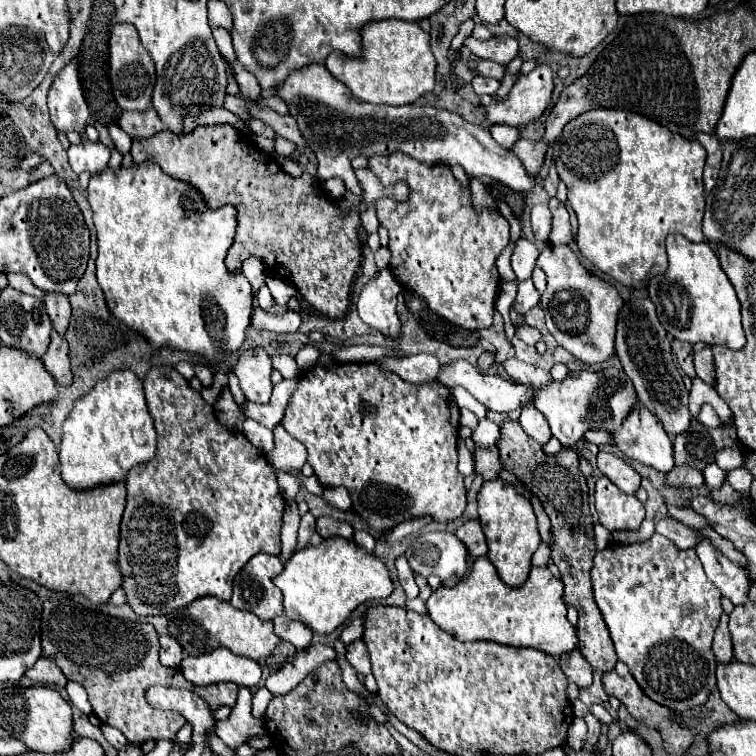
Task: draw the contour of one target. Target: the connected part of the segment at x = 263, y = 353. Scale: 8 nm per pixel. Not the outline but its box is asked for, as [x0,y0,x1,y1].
[232,347,272,404]

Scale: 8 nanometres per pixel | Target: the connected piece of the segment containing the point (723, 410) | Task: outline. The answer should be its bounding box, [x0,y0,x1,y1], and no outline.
[688,379,732,425]

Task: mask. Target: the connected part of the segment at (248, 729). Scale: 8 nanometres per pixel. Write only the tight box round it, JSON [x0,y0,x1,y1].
[214,687,264,749]

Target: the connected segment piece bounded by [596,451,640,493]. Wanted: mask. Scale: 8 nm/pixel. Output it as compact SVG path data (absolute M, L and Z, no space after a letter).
M600 451L598 457L598 469L624 493L636 493L640 487L640 475L618 455Z

